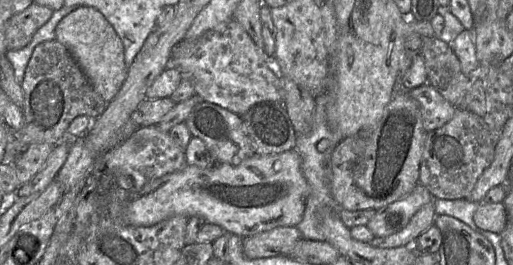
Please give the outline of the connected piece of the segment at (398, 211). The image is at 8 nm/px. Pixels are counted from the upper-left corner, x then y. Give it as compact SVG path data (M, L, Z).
M420 183L404 198L379 210L367 223L375 237L385 237L401 231L413 215L425 204L435 200Z

